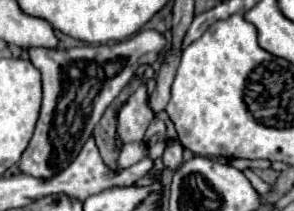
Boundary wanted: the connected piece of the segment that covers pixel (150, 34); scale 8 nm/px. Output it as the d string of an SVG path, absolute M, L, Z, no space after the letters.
M140 31L140 33L136 33L130 39L120 41L120 43L96 45L96 47L86 45L86 47L70 49L70 51L68 49L40 49L40 47L34 49L34 47L30 47L28 49L30 61L42 73L44 101L42 101L42 111L40 111L40 119L36 123L34 135L32 135L26 151L22 153L22 157L18 161L20 173L32 175L36 179L50 179L58 171L64 171L78 157L78 151L82 149L82 145L86 143L86 139L94 131L102 113L116 99L120 89L132 79L136 69L144 63L152 65L164 49L166 49L166 39L158 31Z

